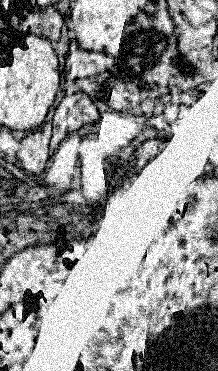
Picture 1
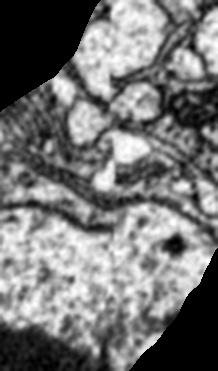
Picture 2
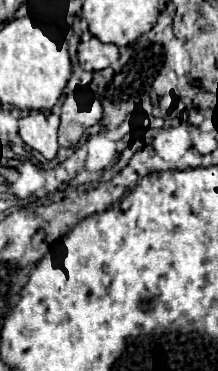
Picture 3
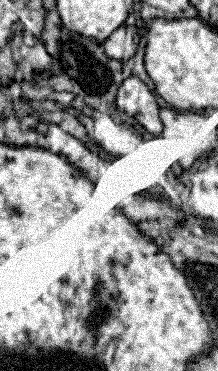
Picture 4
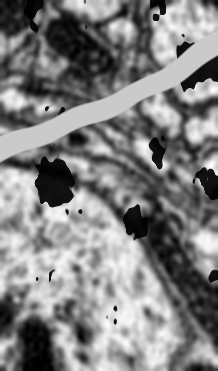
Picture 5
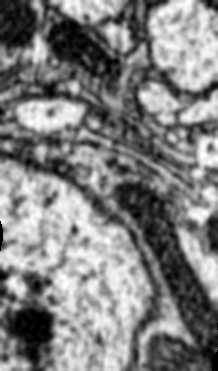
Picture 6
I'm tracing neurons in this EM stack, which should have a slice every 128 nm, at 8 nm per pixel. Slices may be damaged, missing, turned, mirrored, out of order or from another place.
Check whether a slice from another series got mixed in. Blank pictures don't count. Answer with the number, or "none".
none

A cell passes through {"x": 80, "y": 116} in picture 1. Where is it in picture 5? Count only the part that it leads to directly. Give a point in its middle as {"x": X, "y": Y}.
{"x": 155, "y": 108}

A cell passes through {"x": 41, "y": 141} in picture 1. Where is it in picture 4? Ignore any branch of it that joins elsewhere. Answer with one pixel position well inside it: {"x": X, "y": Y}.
{"x": 188, "y": 130}

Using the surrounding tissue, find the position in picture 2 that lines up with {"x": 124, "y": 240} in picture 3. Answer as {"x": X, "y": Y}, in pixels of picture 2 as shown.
{"x": 83, "y": 252}

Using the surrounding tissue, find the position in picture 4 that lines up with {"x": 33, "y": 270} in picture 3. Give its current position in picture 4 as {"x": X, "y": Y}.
{"x": 191, "y": 277}

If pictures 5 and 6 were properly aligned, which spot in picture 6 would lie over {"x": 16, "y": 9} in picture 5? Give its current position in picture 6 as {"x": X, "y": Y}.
{"x": 19, "y": 22}

